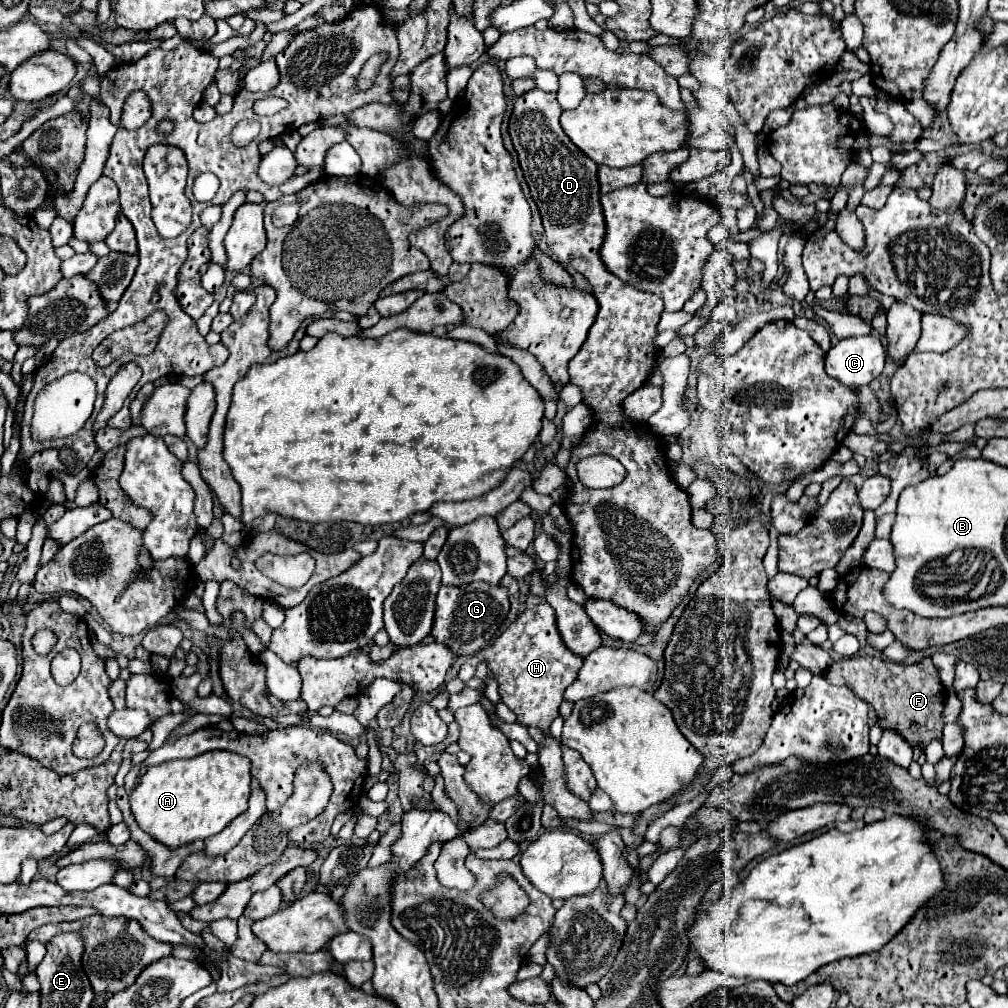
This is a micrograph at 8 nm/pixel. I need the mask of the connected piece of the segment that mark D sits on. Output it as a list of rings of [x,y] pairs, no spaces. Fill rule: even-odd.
[[[531,89],[529,93],[521,95],[515,101],[513,117],[509,121],[509,135],[513,139],[513,145],[519,153],[519,165],[525,173],[525,181],[529,185],[531,197],[537,203],[547,245],[557,257],[559,263],[571,265],[575,271],[579,271],[593,287],[593,295],[599,303],[599,313],[589,329],[589,337],[583,343],[577,357],[569,363],[569,375],[571,383],[579,385],[583,389],[583,403],[587,403],[593,409],[595,425],[593,431],[587,433],[583,443],[573,451],[571,461],[567,463],[567,475],[573,481],[575,491],[567,495],[565,499],[565,511],[575,527],[575,539],[571,549],[573,559],[573,583],[577,583],[587,597],[593,599],[609,599],[625,609],[631,609],[639,613],[639,617],[647,623],[649,631],[657,631],[661,623],[671,615],[671,611],[683,601],[689,587],[695,583],[695,579],[717,559],[717,541],[711,531],[695,529],[691,525],[691,505],[687,499],[687,493],[683,489],[677,489],[677,485],[667,475],[665,465],[665,443],[661,437],[639,437],[637,425],[623,425],[625,419],[621,415],[621,401],[635,389],[643,387],[649,375],[655,367],[655,355],[657,349],[651,345],[651,339],[657,333],[657,321],[663,313],[663,301],[655,297],[655,293],[647,293],[641,289],[635,289],[627,285],[625,281],[619,281],[609,269],[603,265],[603,259],[599,257],[599,249],[603,245],[603,233],[607,233],[607,225],[603,221],[603,207],[601,207],[601,193],[599,193],[599,179],[597,171],[599,167],[575,149],[571,141],[567,141],[567,135],[563,133],[559,125],[561,107],[555,99],[555,93],[545,93],[541,89]],[[589,455],[611,455],[617,461],[623,463],[627,469],[627,477],[621,485],[613,489],[589,489],[581,485],[577,479],[575,465],[589,457]]]

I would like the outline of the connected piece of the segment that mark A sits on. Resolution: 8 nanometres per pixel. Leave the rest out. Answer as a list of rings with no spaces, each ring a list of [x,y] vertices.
[[[209,751],[193,759],[173,759],[157,767],[149,767],[141,777],[141,785],[131,793],[131,811],[139,827],[167,847],[187,845],[195,839],[207,839],[223,831],[237,815],[247,809],[251,797],[251,761],[231,751]]]

